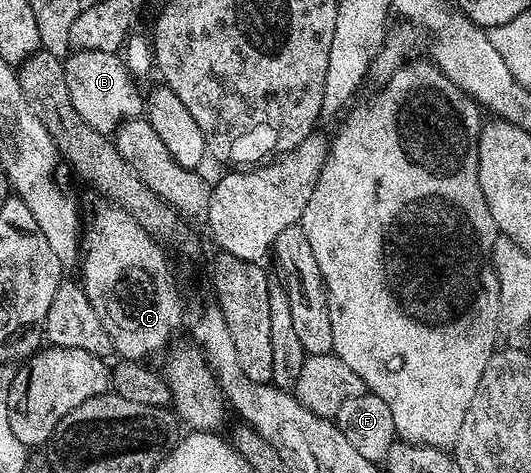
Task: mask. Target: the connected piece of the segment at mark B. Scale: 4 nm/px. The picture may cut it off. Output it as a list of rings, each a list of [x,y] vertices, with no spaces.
[[[77,51],[64,58],[64,62],[71,103],[75,103],[75,111],[79,111],[79,115],[83,115],[95,131],[113,135],[124,121],[136,121],[142,116],[147,105],[146,98],[141,98],[138,82],[117,53]]]

